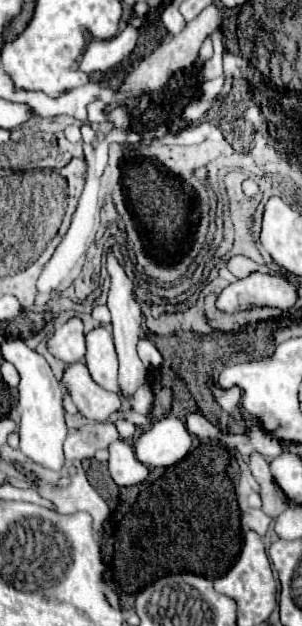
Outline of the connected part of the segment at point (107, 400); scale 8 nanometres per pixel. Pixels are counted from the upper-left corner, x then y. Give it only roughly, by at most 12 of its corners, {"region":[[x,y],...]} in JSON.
{"region":[[84,364],[64,372],[78,412],[110,422],[116,394],[100,388]]}

